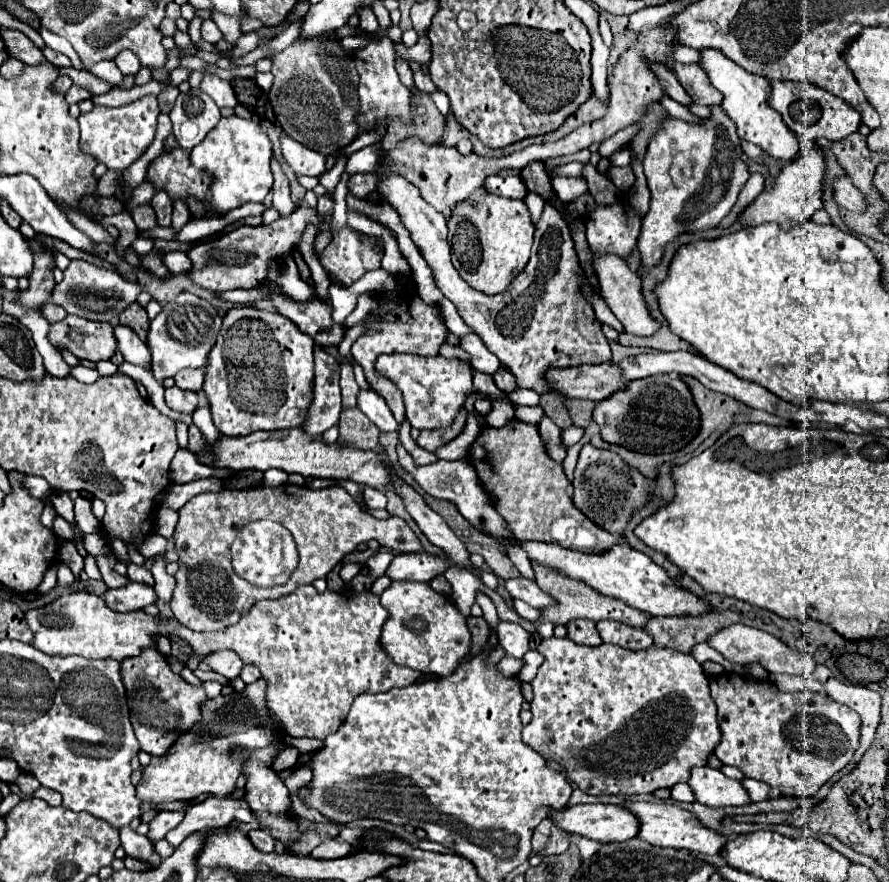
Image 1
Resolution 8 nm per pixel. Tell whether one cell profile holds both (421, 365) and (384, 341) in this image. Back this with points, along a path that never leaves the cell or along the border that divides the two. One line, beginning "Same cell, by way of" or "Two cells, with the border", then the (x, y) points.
Two cells, with the border (404, 401), (402, 392), (397, 388), (397, 385), (384, 374), (377, 372), (375, 366), (379, 356), (396, 353), (409, 353), (421, 356), (439, 355)

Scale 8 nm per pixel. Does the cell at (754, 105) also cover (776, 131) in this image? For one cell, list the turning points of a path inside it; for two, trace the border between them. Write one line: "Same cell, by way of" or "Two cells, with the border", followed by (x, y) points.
Same cell, by way of (759, 113), (767, 121)

